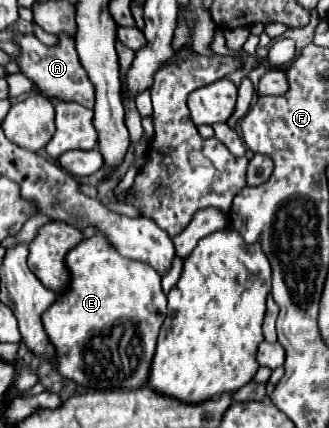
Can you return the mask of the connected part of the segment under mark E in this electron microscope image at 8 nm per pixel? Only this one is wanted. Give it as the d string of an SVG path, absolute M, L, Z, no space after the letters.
M100 235L84 239L70 249L66 255L66 267L70 273L68 289L58 295L42 315L44 331L56 353L56 371L94 391L140 389L140 385L144 385L144 377L148 377L148 361L152 361L158 329L166 313L166 295L162 291L160 275L145 263L116 253L116 249L112 249L112 245L108 245Z

